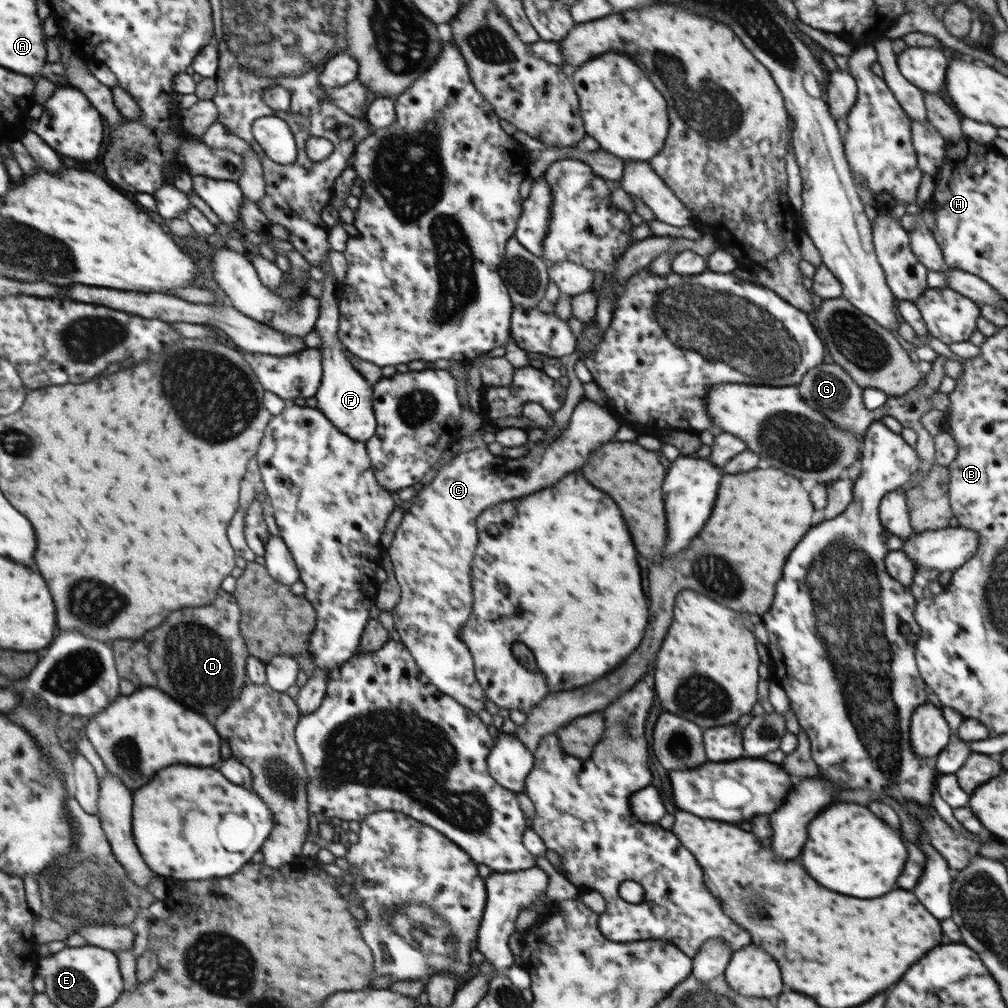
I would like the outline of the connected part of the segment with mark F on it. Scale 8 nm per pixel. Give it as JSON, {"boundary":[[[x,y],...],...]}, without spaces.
{"boundary":[[[328,246],[328,251],[324,253],[326,257],[319,265],[319,268],[326,274],[324,274],[324,281],[322,282],[324,287],[322,296],[317,299],[320,305],[320,317],[318,317],[313,329],[322,339],[318,351],[320,356],[322,356],[323,375],[320,387],[318,387],[315,395],[316,404],[318,405],[316,408],[322,411],[334,426],[338,427],[342,433],[348,435],[352,440],[366,442],[375,435],[378,428],[373,409],[373,384],[366,381],[364,376],[346,357],[346,348],[337,336],[337,331],[339,330],[338,294],[340,291],[339,282],[334,275],[330,259],[328,258],[330,251],[331,247]]]}

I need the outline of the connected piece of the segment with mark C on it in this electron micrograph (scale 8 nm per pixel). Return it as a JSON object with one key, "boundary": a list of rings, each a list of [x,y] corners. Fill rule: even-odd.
{"boundary":[[[584,398],[574,408],[570,421],[560,437],[553,442],[540,441],[528,448],[528,453],[516,459],[497,456],[488,451],[485,445],[474,450],[463,451],[457,454],[446,465],[439,468],[429,484],[414,494],[414,503],[405,511],[399,527],[394,531],[393,540],[386,549],[393,573],[400,585],[401,596],[391,614],[395,630],[400,636],[400,641],[414,657],[422,674],[436,686],[440,692],[454,698],[462,706],[480,712],[484,710],[486,695],[475,676],[474,662],[469,647],[461,638],[461,630],[472,612],[472,561],[476,554],[479,538],[476,536],[476,520],[480,513],[490,506],[528,496],[542,488],[552,486],[568,472],[580,470],[590,456],[592,450],[608,444],[614,440],[619,424],[606,407]]]}

